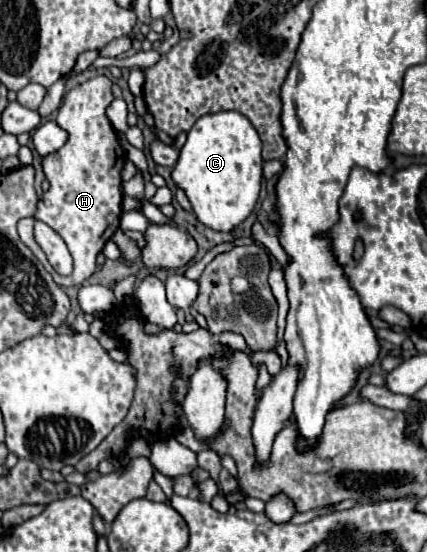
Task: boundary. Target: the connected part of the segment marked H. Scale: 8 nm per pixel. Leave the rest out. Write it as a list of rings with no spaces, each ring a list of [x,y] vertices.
[[[93,77],[91,81],[85,81],[77,87],[73,87],[61,101],[57,123],[69,133],[69,141],[55,153],[47,155],[43,159],[43,171],[49,179],[51,187],[49,191],[39,199],[37,211],[33,217],[25,217],[17,223],[17,231],[21,241],[31,249],[31,253],[43,263],[43,251],[34,240],[35,219],[41,219],[67,243],[75,269],[69,277],[59,277],[59,273],[53,271],[51,265],[45,265],[45,269],[51,273],[57,285],[71,287],[81,285],[95,273],[95,257],[103,249],[105,241],[111,239],[111,235],[119,227],[121,217],[121,169],[125,165],[125,153],[119,147],[115,129],[111,127],[105,109],[113,101],[111,93],[111,81],[107,77]]]

